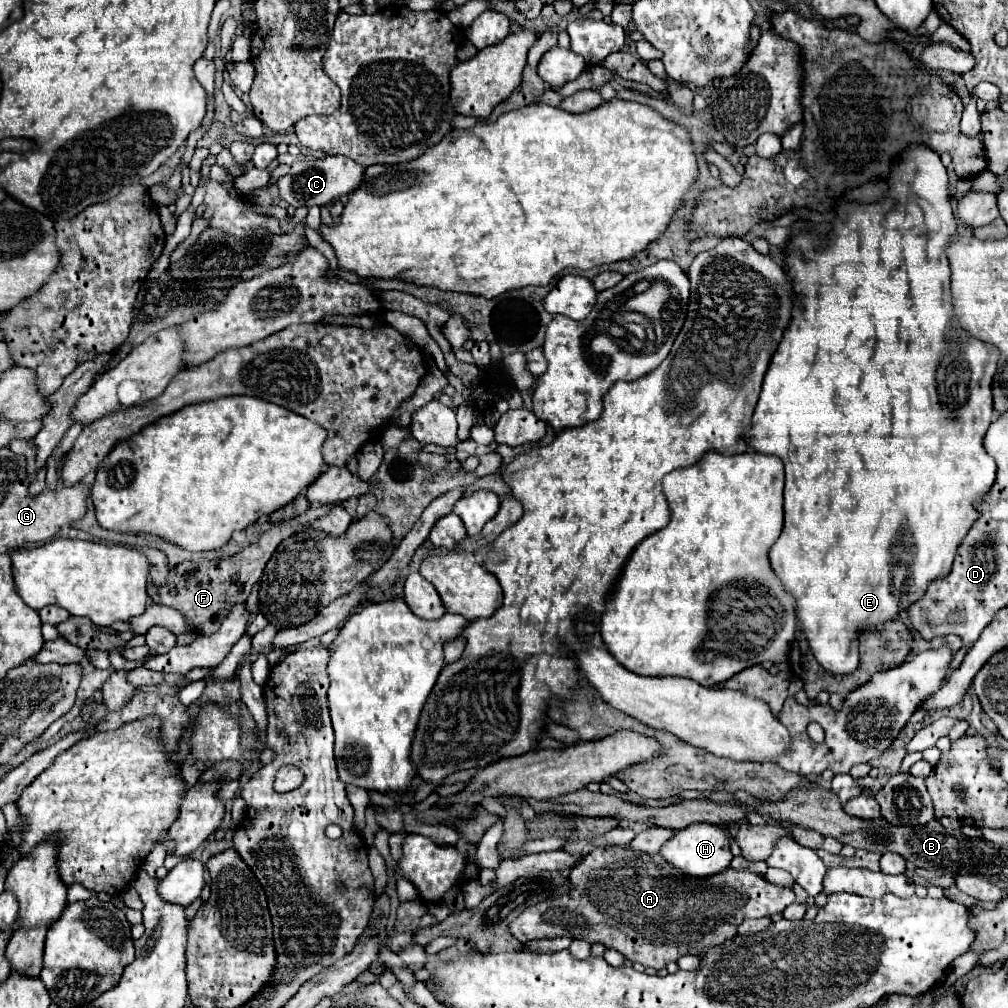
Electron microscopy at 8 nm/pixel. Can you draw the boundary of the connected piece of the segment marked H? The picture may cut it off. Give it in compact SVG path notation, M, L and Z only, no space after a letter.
M691 824L687 828L675 832L675 836L669 838L667 844L663 844L659 854L661 854L661 858L665 858L665 862L669 862L677 870L681 870L683 874L693 876L693 878L707 878L715 872L721 872L721 870L729 868L729 862L733 858L731 850L729 850L729 842L723 836L723 830L715 828L713 824Z

